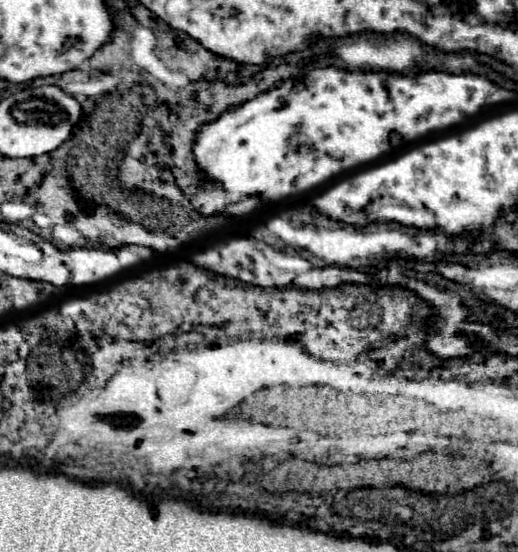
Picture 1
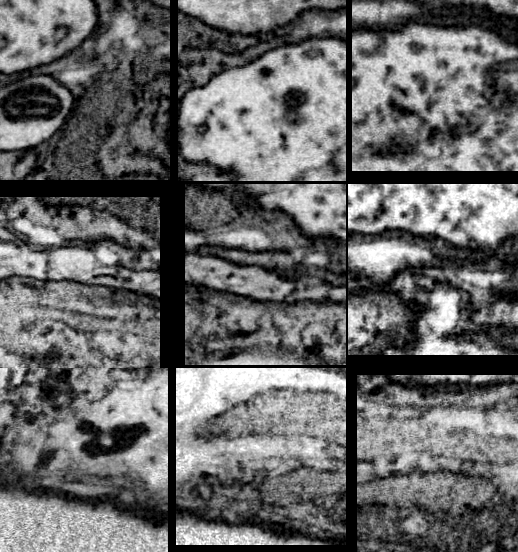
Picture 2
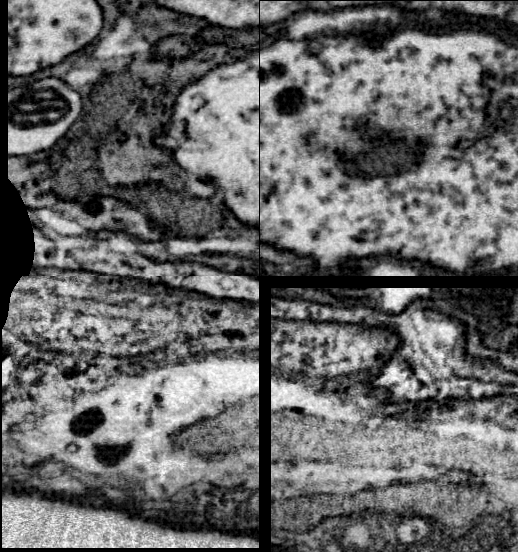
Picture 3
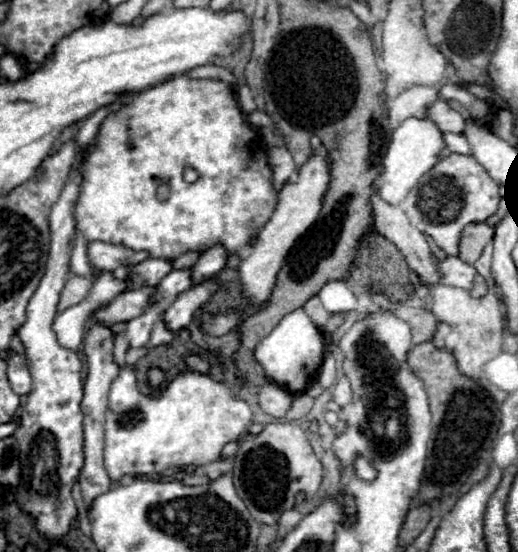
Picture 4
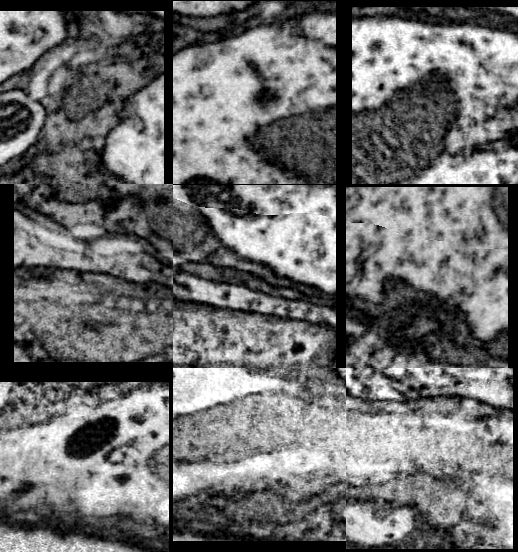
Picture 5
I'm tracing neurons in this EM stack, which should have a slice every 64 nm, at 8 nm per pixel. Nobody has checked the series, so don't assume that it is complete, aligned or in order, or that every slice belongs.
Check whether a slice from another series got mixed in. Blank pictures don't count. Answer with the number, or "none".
4

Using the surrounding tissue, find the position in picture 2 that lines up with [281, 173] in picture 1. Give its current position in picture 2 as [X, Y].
[275, 144]

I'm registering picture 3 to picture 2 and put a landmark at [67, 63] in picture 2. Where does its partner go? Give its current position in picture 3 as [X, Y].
[78, 66]

